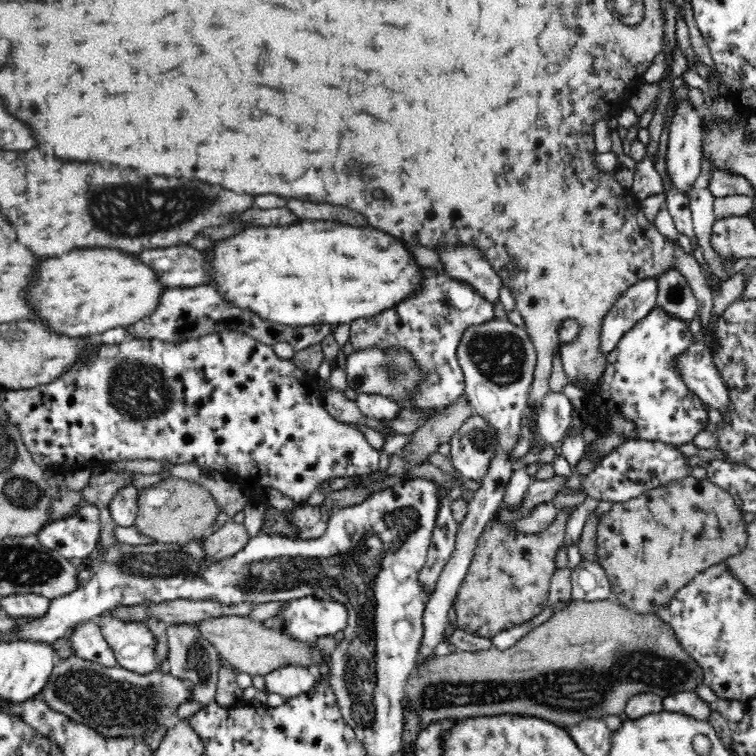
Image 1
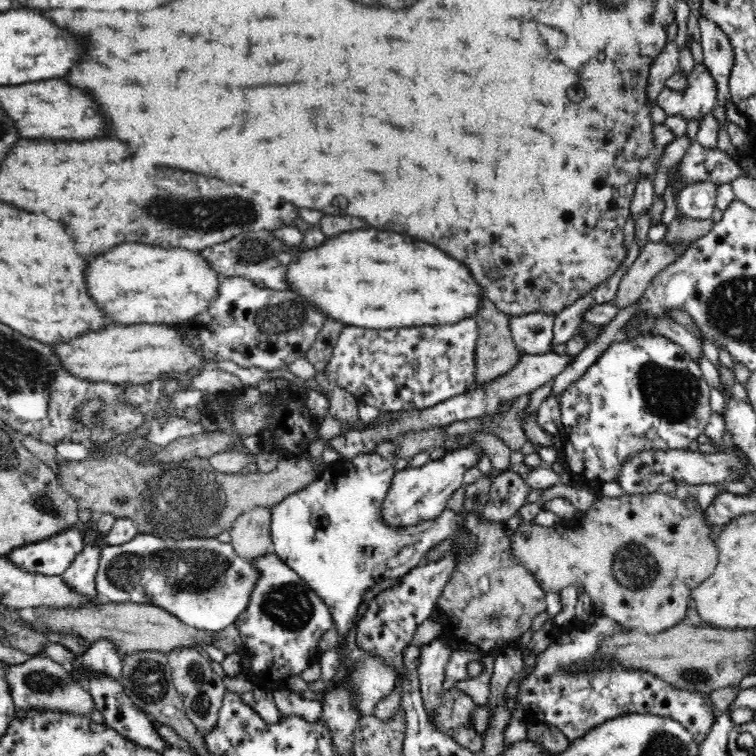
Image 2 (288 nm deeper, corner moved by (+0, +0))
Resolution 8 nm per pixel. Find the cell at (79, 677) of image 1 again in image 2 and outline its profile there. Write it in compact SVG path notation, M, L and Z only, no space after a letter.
M34 656L28 662L20 666L12 666L8 670L6 680L10 682L12 698L18 708L24 710L40 710L40 712L62 712L62 714L76 714L76 716L90 716L90 712L96 708L94 696L86 688L86 682L74 674L74 670L62 668L62 664L46 658L46 656Z

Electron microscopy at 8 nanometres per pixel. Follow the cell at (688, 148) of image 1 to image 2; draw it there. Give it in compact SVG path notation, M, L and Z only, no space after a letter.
M696 64L692 74L686 80L688 80L688 86L682 92L676 92L664 86L656 106L660 106L668 114L668 118L682 116L686 122L696 120L702 124L706 114L712 114L716 106L716 100L718 100L716 84L708 74L708 70L704 68L704 64Z

